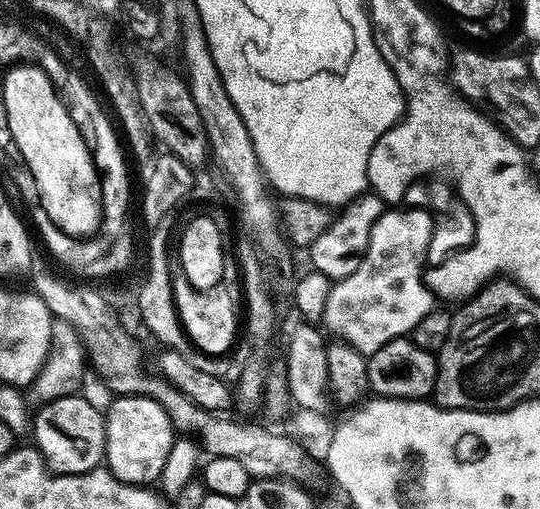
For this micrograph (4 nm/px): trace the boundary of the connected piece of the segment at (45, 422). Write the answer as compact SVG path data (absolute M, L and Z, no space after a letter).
M68 394L65 398L55 398L53 402L45 402L35 411L34 421L31 423L31 433L36 433L35 449L44 457L44 464L49 470L58 474L85 474L88 470L95 470L105 461L104 445L106 444L105 415L92 402L80 398L76 394Z

